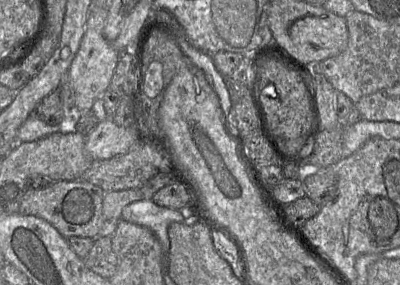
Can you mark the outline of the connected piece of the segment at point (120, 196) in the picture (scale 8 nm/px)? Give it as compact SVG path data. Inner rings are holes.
M139 189L106 192L103 199L102 226L99 236L112 237L121 220L121 213L125 206L132 202L144 200Z

